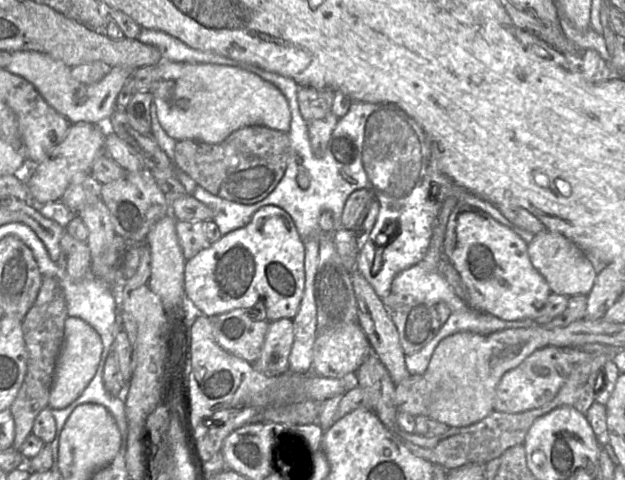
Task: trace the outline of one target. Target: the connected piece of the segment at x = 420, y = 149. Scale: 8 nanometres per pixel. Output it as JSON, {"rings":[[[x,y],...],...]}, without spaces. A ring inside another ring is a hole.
{"rings":[[[141,28],[141,31],[136,39],[142,43],[157,47],[161,52],[163,61],[220,64],[242,68],[246,71],[255,73],[263,80],[275,85],[287,99],[291,113],[288,136],[293,150],[293,155],[287,163],[286,170],[281,180],[268,196],[254,204],[240,204],[215,196],[199,185],[197,185],[192,193],[192,196],[195,199],[204,203],[213,210],[214,215],[212,220],[217,224],[222,236],[247,225],[250,222],[253,214],[261,207],[266,205],[275,205],[282,208],[291,216],[302,239],[319,238],[320,234],[323,233],[319,227],[319,216],[323,211],[330,211],[333,216],[333,229],[332,231],[327,232],[336,232],[342,228],[342,213],[349,195],[361,188],[370,189],[374,193],[375,199],[379,202],[380,209],[375,225],[368,236],[365,236],[365,243],[362,245],[362,248],[359,251],[357,257],[357,269],[371,284],[374,291],[381,299],[391,292],[392,281],[398,273],[416,265],[425,256],[432,236],[433,222],[439,214],[442,203],[447,198],[457,198],[458,202],[460,203],[466,203],[485,211],[495,220],[515,232],[527,244],[532,241],[534,234],[510,222],[510,220],[508,220],[508,218],[506,218],[499,211],[496,205],[468,192],[462,187],[458,187],[450,178],[445,176],[438,169],[437,165],[434,165],[433,167],[431,166],[424,131],[412,117],[410,117],[397,105],[392,103],[368,103],[352,101],[348,112],[343,117],[338,119],[324,154],[317,157],[312,152],[307,122],[303,119],[298,105],[299,86],[293,79],[263,70],[252,64],[237,61],[212,52],[205,52],[191,48],[178,38],[175,38],[162,31]],[[344,136],[351,140],[354,154],[351,156],[351,158],[345,159],[344,153],[340,148],[336,147],[336,152],[338,155],[342,159],[346,160],[345,162],[340,162],[335,157],[332,150],[332,145],[335,144],[335,141],[338,138]],[[304,170],[307,171],[309,175],[310,184],[308,188],[301,189],[297,184],[296,177],[300,171]]]}

